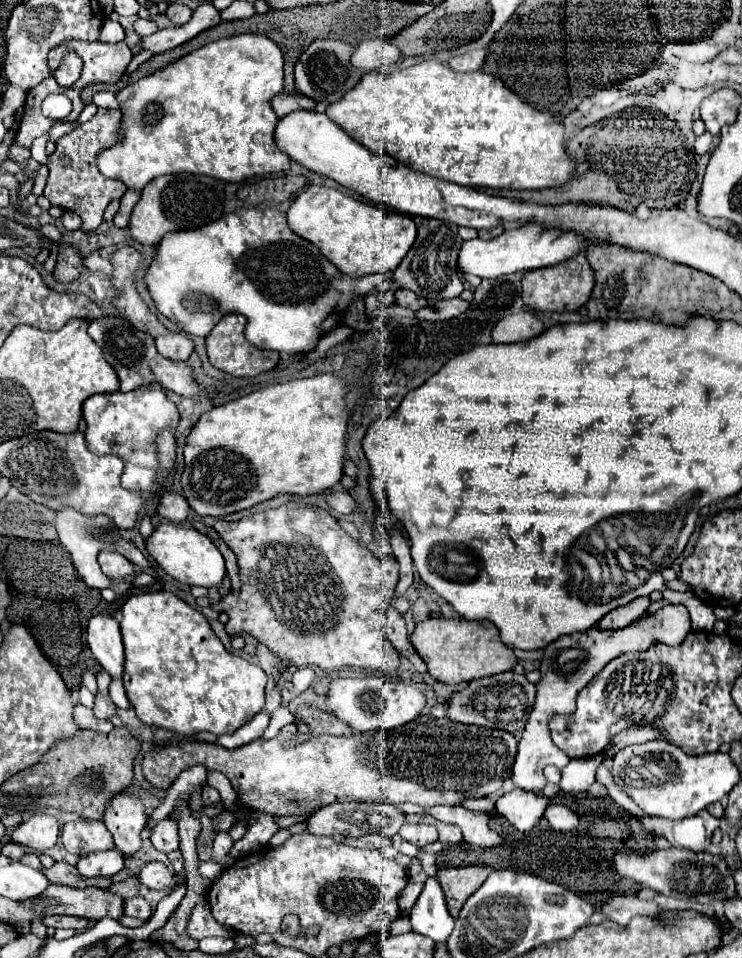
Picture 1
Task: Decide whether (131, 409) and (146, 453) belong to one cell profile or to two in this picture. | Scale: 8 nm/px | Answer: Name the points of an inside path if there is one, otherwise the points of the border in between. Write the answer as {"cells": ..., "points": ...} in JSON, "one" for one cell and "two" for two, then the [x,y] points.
{"cells":"one","points":[[142,431]]}

